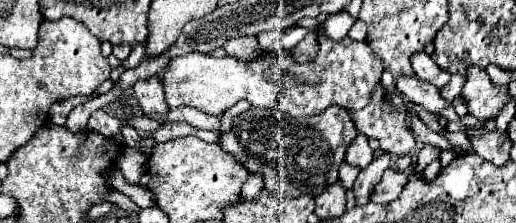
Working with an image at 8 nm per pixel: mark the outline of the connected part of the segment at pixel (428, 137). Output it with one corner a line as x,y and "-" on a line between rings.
411,116
410,127
412,132
414,133
418,145
424,146
429,144
433,146
439,146
443,150
447,148
453,148
453,150
457,152
458,156
463,154
462,150
459,147
454,146
448,140
432,131
419,118

